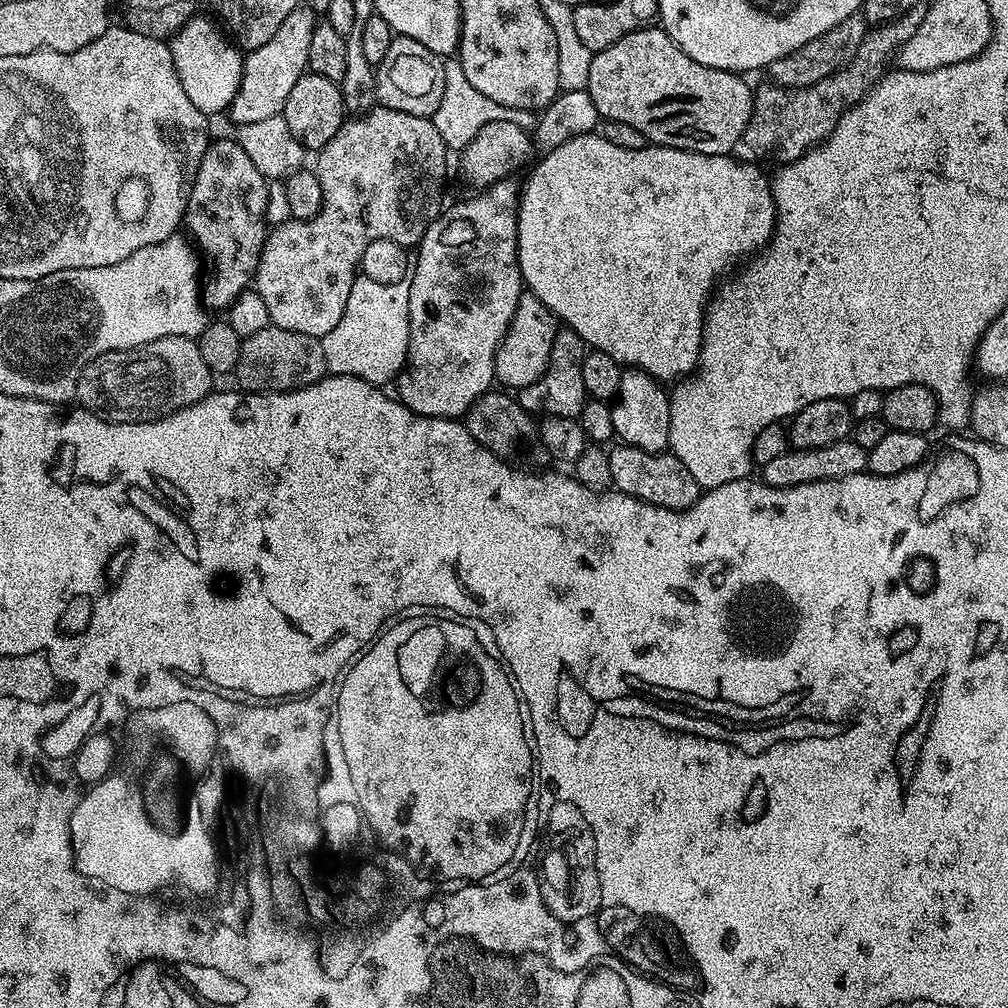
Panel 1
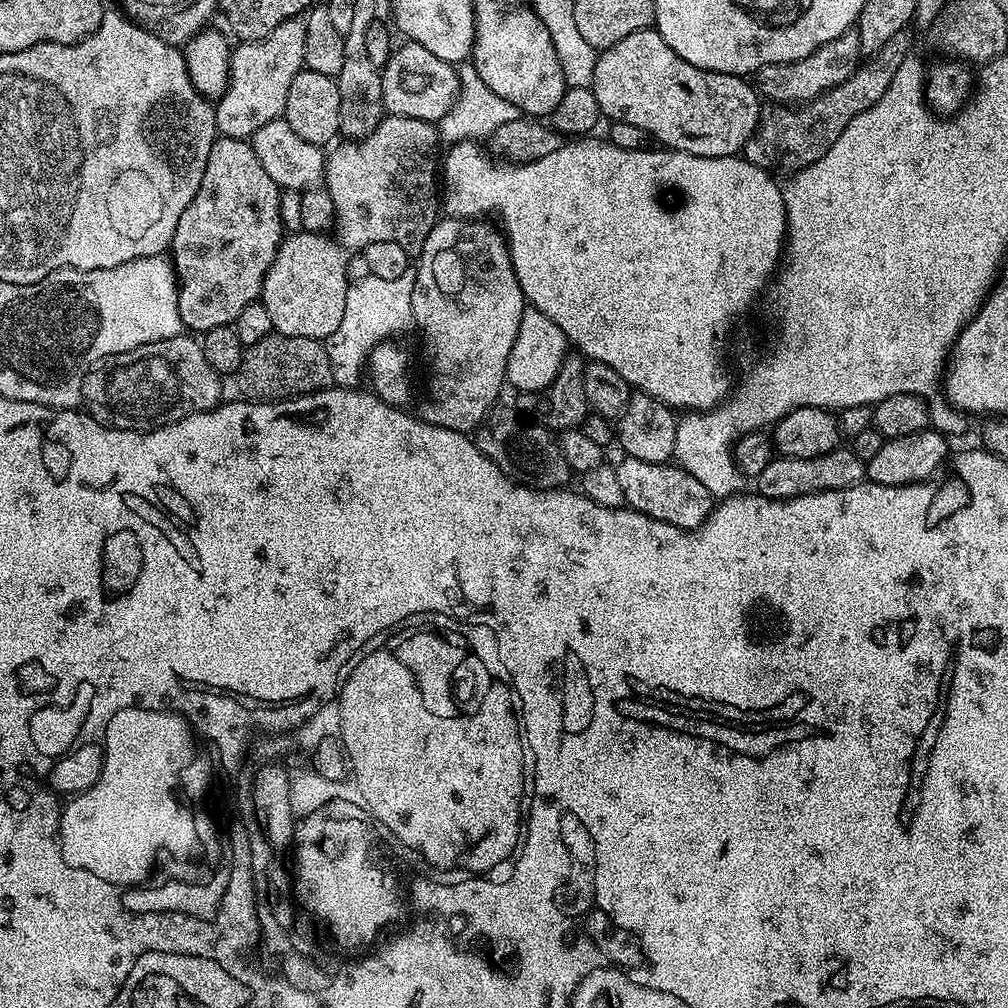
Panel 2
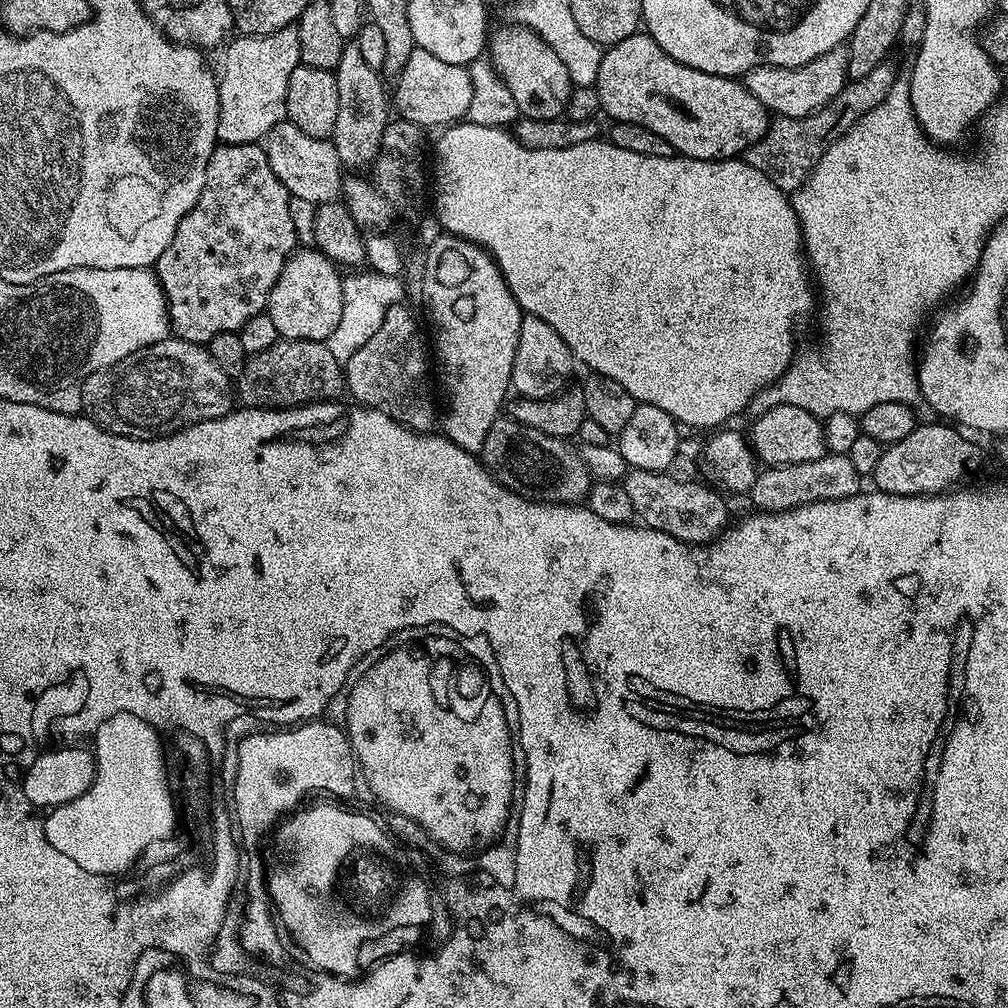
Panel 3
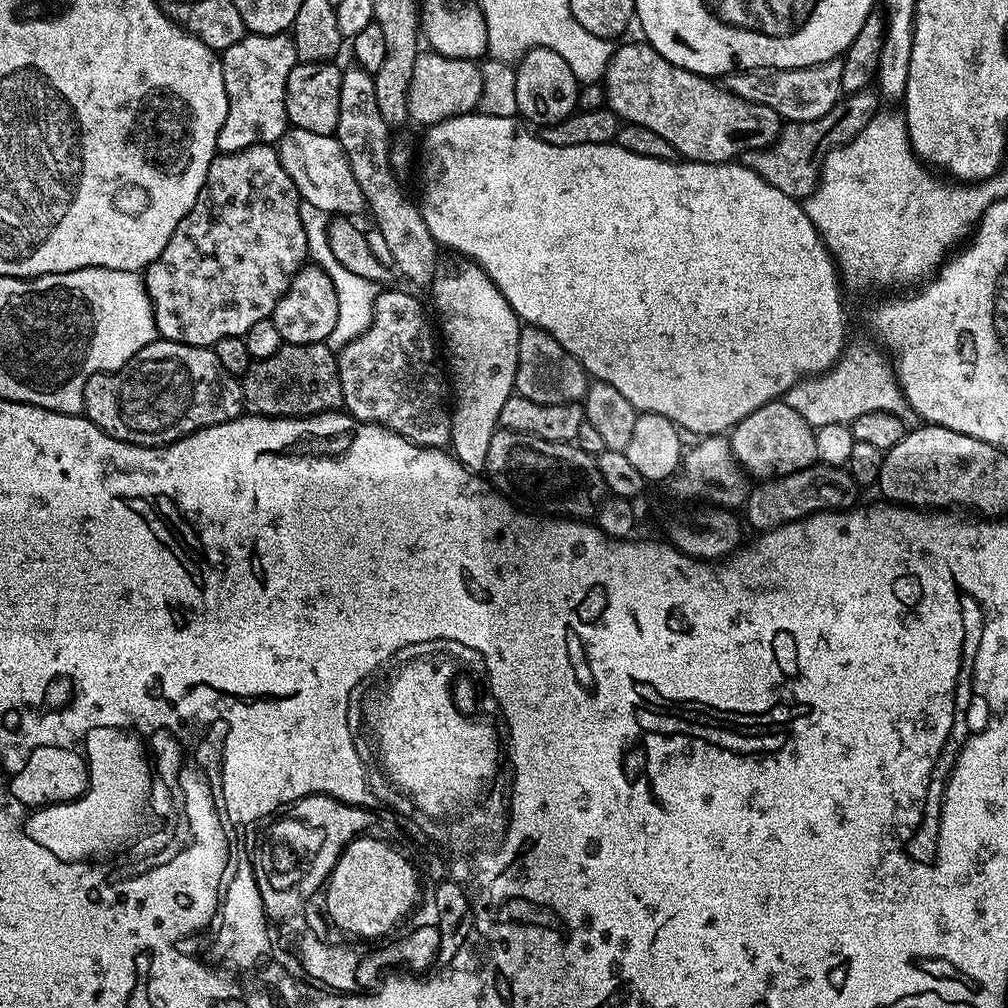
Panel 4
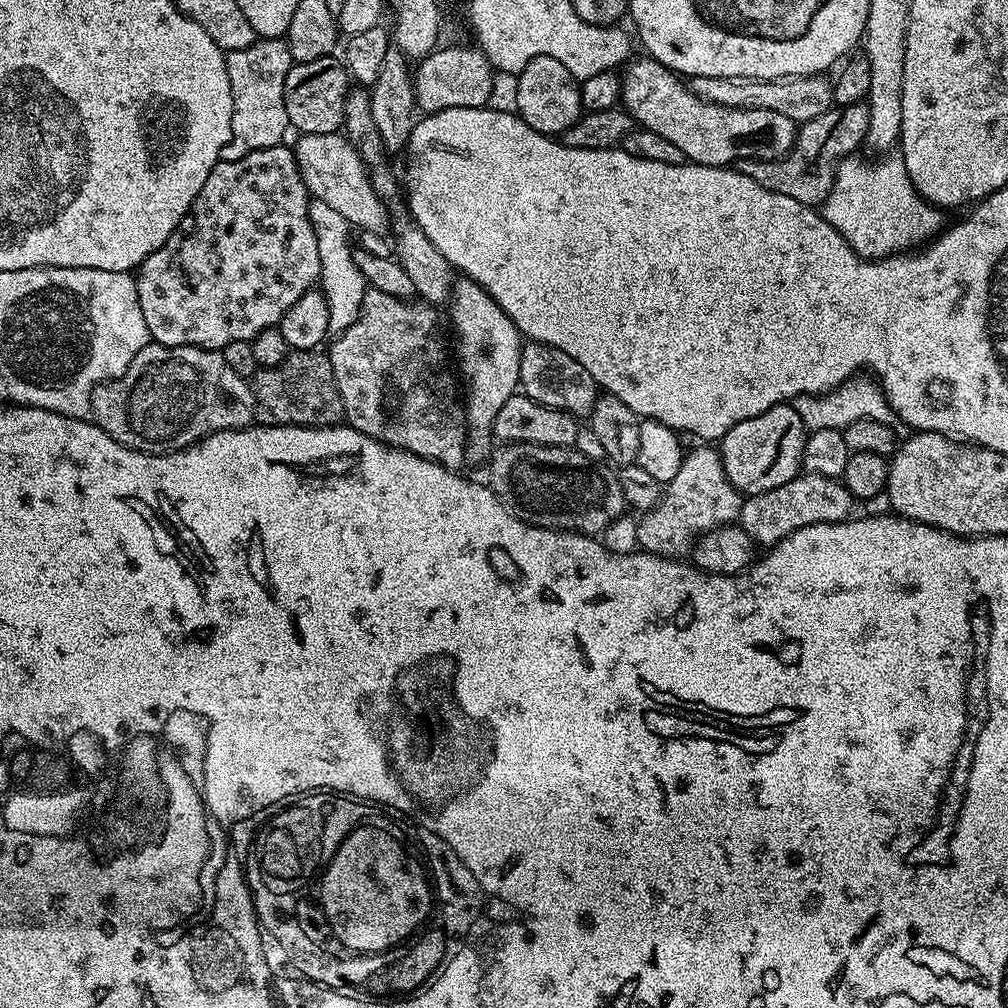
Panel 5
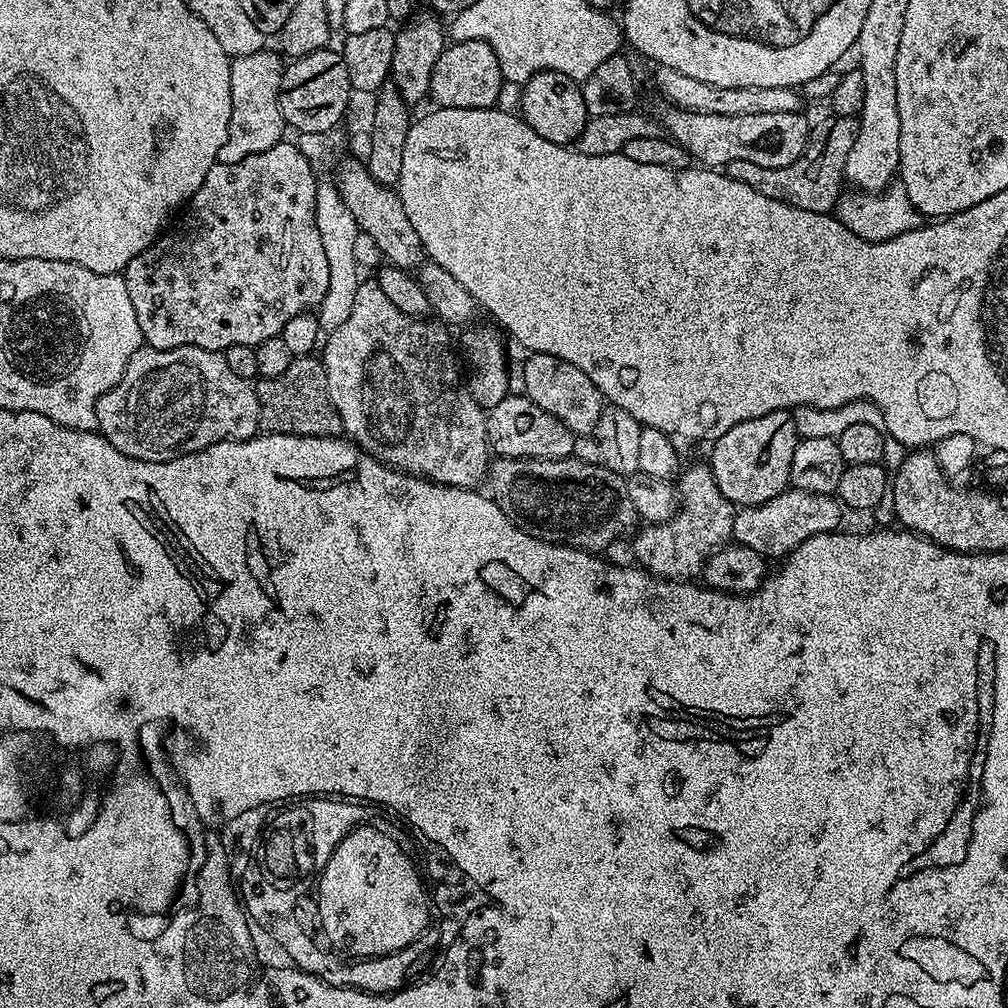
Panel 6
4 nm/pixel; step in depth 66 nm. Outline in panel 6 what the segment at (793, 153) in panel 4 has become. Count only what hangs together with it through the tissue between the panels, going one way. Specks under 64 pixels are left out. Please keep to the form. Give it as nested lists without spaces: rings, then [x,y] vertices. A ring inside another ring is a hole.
[[[828,114],[817,128],[815,125],[809,131],[806,150],[798,159],[790,162],[790,166],[763,168],[758,166],[758,162],[735,160],[726,166],[727,174],[730,178],[734,178],[734,182],[746,182],[754,186],[754,190],[766,194],[766,198],[798,206],[798,210],[831,213],[840,203],[842,195],[840,184],[845,183],[846,158],[850,158],[854,138],[858,138],[859,125],[857,117]]]

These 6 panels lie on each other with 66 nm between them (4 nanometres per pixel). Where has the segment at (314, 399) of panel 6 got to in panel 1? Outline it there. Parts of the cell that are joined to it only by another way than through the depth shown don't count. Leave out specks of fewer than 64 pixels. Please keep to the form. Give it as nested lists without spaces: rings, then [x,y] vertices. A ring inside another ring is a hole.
[[[269,323],[268,327],[258,330],[258,334],[250,334],[241,339],[234,379],[245,392],[292,392],[296,388],[305,388],[323,380],[327,372],[326,358],[317,337],[298,334],[298,330],[282,330],[277,324]]]

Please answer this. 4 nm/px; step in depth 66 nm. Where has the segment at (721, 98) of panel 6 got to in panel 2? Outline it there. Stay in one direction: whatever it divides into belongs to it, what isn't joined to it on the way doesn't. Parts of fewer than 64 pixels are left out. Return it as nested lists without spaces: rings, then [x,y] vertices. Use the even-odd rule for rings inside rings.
[[[849,30],[834,38],[832,42],[826,42],[826,46],[818,46],[818,50],[814,50],[801,60],[789,64],[762,66],[754,74],[754,84],[765,101],[799,106],[846,82],[846,78],[850,78],[850,74],[854,74],[861,63],[862,53],[858,34],[855,30]]]

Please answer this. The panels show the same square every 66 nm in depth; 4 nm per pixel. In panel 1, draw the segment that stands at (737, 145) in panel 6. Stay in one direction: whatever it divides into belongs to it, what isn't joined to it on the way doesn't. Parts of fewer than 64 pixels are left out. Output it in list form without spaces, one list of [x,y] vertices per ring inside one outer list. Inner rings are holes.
[[[640,26],[628,32],[614,46],[595,53],[590,62],[590,82],[586,91],[594,98],[598,114],[604,120],[626,122],[639,130],[649,145],[662,148],[681,148],[687,152],[726,156],[732,147],[744,139],[744,131],[752,113],[753,89],[743,75],[702,66],[694,62],[664,33],[663,27]]]

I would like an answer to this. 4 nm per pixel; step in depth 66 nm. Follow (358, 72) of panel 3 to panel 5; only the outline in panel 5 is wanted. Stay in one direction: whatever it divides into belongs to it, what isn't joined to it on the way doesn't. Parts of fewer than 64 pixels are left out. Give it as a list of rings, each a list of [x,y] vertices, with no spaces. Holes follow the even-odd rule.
[[[356,86],[349,91],[344,107],[343,131],[348,141],[356,148],[362,162],[368,168],[368,177],[377,194],[384,199],[385,204],[391,209],[390,236],[394,241],[394,259],[406,270],[410,282],[414,282],[414,290],[419,299],[424,299],[428,304],[447,305],[452,298],[452,285],[454,283],[454,269],[446,262],[442,254],[438,254],[438,246],[422,234],[415,220],[405,211],[406,204],[402,199],[402,184],[392,173],[388,165],[389,153],[384,150],[382,138],[378,138],[378,126],[374,126],[374,114],[370,114],[370,95],[363,87]],[[397,180],[397,181],[396,181]],[[393,236],[393,237],[392,237]],[[396,239],[396,244],[395,240]]]

